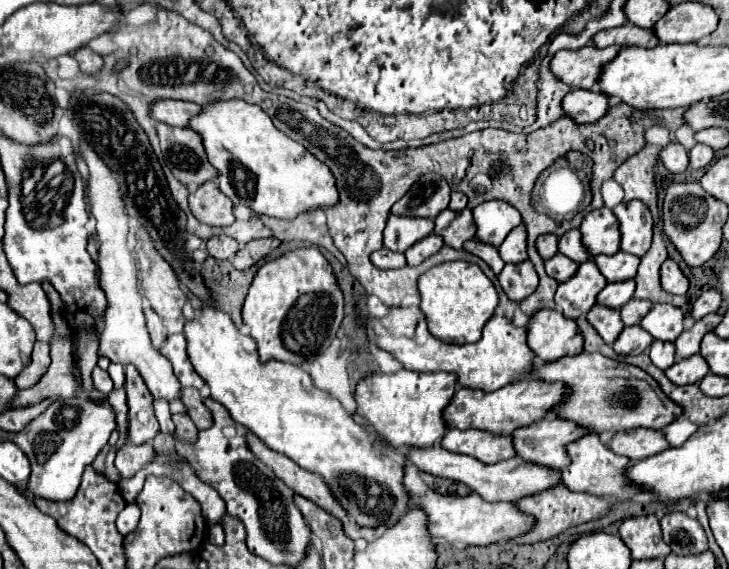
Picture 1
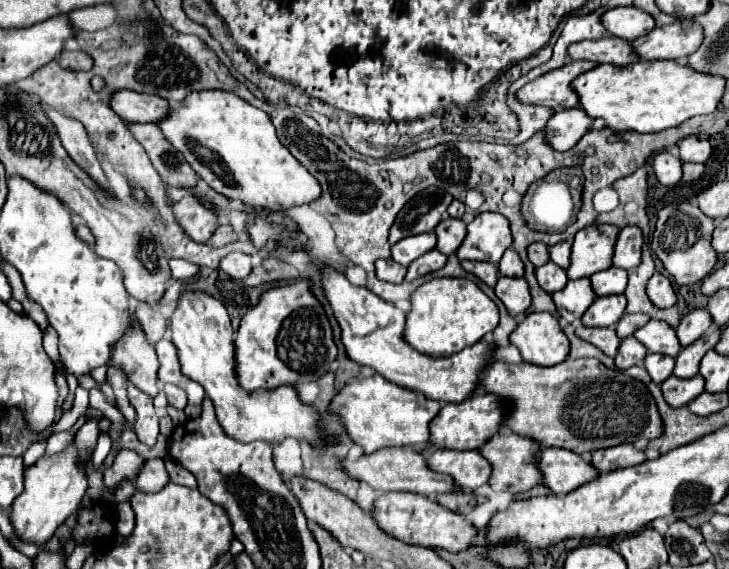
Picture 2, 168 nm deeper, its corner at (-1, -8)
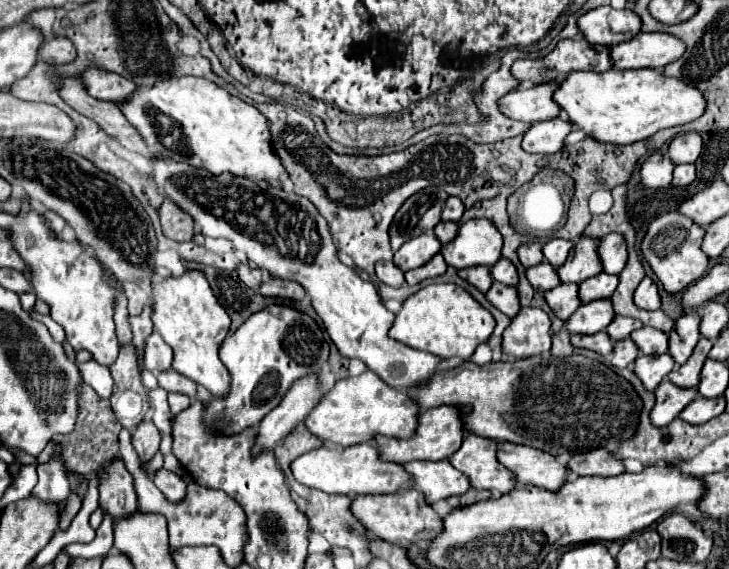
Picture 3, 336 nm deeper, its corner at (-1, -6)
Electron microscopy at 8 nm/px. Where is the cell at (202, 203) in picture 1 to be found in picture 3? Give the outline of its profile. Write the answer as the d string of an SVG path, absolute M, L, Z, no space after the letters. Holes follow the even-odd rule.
M165 199L159 207L159 217L161 217L161 229L163 235L173 239L173 241L191 241L193 239L193 221L187 213L181 213L173 205L173 201Z

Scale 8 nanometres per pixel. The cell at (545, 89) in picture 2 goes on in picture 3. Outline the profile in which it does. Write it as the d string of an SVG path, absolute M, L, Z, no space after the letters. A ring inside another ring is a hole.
M537 85L533 89L515 89L499 99L499 111L515 121L537 123L559 117L561 109L551 99L557 85Z

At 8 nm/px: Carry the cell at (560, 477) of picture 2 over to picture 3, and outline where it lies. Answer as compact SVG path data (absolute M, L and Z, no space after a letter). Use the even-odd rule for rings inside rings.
M507 441L497 443L497 461L515 475L517 483L537 485L549 491L557 491L569 473L565 465L555 461L553 455Z

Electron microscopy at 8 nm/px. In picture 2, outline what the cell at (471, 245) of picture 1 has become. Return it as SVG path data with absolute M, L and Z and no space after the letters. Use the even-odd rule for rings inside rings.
M461 261L463 269L477 275L483 283L487 283L489 287L495 287L497 279L499 279L499 271L495 263L481 263L481 261Z

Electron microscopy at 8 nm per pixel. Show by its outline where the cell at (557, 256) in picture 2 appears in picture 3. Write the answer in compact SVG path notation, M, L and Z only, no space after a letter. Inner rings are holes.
M551 239L543 245L543 255L545 259L553 265L553 267L561 267L569 255L569 249L571 249L571 241L565 241L565 239Z

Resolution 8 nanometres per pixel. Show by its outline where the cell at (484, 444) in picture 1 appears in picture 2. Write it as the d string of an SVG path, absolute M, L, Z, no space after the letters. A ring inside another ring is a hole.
M437 449L427 457L429 467L439 473L453 477L455 485L465 491L475 491L485 485L491 477L491 463L477 451L455 451L455 449Z

